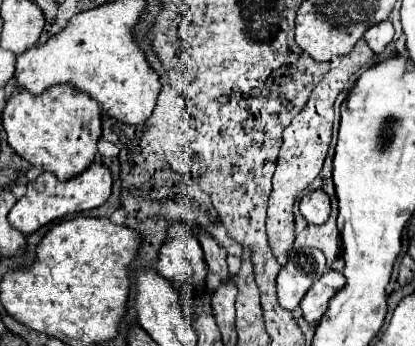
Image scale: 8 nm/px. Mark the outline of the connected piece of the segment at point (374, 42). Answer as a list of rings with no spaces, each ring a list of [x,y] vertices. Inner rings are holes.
[[[387,19],[387,21],[381,21],[381,23],[373,25],[373,27],[369,27],[365,31],[365,39],[367,39],[369,47],[373,49],[373,53],[381,53],[385,49],[385,45],[391,43],[391,39],[393,39],[393,25],[391,25],[391,21]]]

